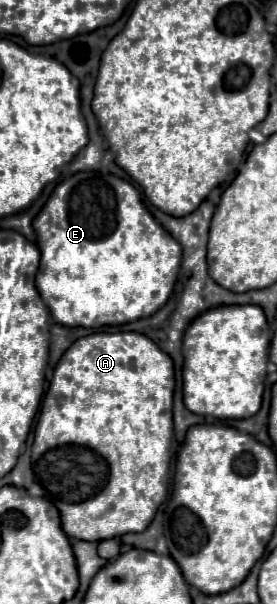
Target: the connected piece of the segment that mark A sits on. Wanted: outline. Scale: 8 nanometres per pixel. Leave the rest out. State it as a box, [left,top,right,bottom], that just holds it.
[32,333,174,541]

